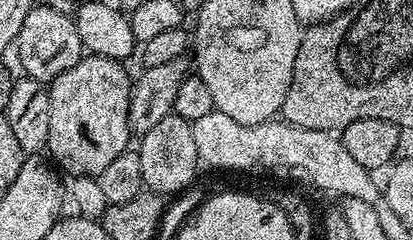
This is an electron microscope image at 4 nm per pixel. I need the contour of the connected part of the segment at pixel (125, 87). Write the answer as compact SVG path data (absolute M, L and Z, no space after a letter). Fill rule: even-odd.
M87 54L72 69L64 69L50 84L50 114L46 151L67 176L96 177L131 146L128 121L132 75L117 59Z

